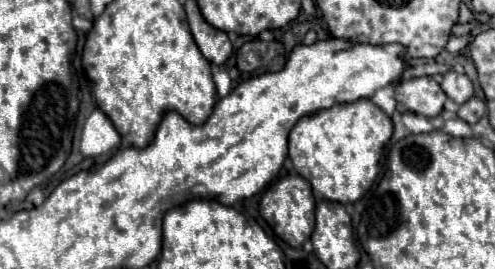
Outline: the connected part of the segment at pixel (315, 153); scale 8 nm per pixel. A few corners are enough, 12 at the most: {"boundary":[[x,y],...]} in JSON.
{"boundary":[[369,98],[303,116],[289,158],[331,202],[381,170],[391,118]]}

